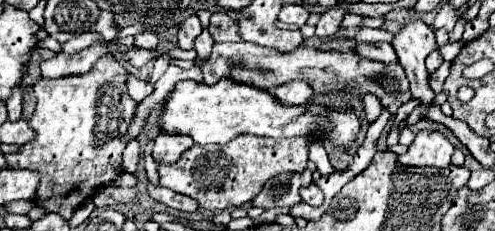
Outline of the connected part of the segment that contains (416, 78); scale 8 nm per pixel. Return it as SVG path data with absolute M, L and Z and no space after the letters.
M417 19L417 21L411 21L411 23L403 25L395 33L391 45L397 51L399 63L401 63L401 67L407 73L413 97L427 105L427 103L431 103L431 99L435 97L435 93L429 87L427 69L425 69L425 57L433 49L437 49L445 61L453 62L455 57L460 53L464 43L461 40L461 42L449 42L445 46L437 45L433 29L425 21Z

